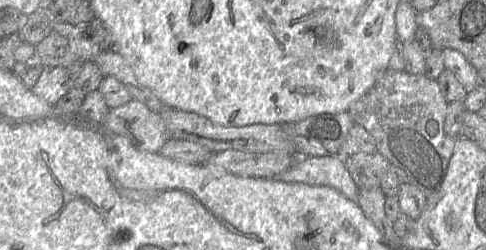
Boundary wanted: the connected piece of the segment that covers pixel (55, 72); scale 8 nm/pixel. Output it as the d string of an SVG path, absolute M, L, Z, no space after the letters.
M43 67L38 81L31 89L38 97L55 106L69 91L69 72L65 67Z

